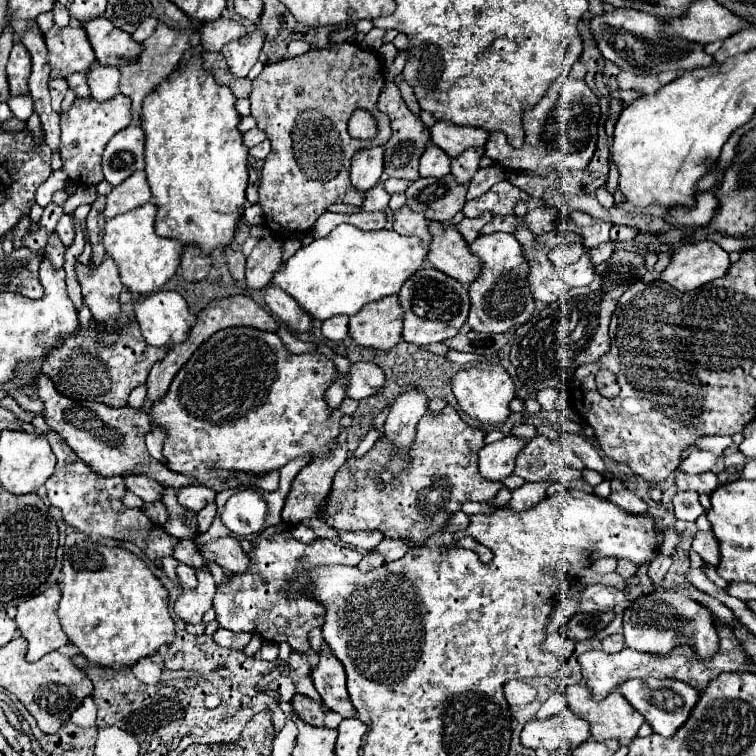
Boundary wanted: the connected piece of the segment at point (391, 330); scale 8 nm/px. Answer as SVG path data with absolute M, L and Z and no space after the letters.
M386 296L384 300L366 304L356 316L352 316L348 332L350 332L350 338L360 346L388 350L388 348L394 348L402 340L402 320L404 320L404 310L400 306L398 296Z

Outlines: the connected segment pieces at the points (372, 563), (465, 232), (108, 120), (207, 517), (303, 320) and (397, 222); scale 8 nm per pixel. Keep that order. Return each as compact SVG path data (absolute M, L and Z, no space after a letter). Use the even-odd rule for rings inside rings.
M368 552L362 562L358 564L360 570L372 570L372 568L378 568L380 564L384 564L384 556L380 552Z
M484 212L482 216L478 216L478 218L466 218L466 220L462 220L458 226L456 226L456 230L464 236L464 240L470 240L470 242L474 242L476 238L478 238L478 234L480 234L480 230L482 230L482 226L484 224L488 224L490 220L494 218L494 214L492 212Z
M124 94L114 96L108 102L98 102L94 98L76 98L72 108L68 112L60 114L60 126L62 126L62 144L60 144L60 156L64 160L64 168L68 172L68 178L76 184L100 184L104 180L104 174L100 170L100 160L106 144L114 134L118 134L124 126L132 122L130 112L130 100Z
M210 502L210 504L206 504L202 508L202 512L200 512L200 528L202 530L208 530L210 528L212 520L214 520L214 514L216 514L216 504L214 502Z
M272 284L262 288L264 292L264 300L268 304L268 308L286 324L290 326L294 332L302 334L310 330L310 316L296 304L296 300L288 294L284 294L282 288L276 288Z
M408 206L394 210L394 230L402 236L420 236L422 244L430 244L428 224L430 220L422 212L414 212Z

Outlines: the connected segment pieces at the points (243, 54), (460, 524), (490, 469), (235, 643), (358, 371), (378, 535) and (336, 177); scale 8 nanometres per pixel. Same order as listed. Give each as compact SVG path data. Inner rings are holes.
M252 28L242 38L230 40L224 46L224 58L226 58L228 68L234 76L238 76L238 78L248 76L250 68L258 60L258 54L264 46L264 40L266 40L266 32L260 28Z
M456 512L456 514L452 514L452 520L448 520L446 532L458 532L458 530L464 530L466 526L468 526L468 514Z
M506 436L500 442L486 444L478 454L480 456L478 464L480 464L482 476L488 480L496 480L496 482L510 476L514 470L516 458L526 444L528 444L528 440L516 438L516 436Z
M218 630L214 634L214 640L218 646L222 648L236 648L236 650L244 650L244 646L250 642L252 636L244 636L244 632L228 632L228 630Z
M356 362L352 364L352 370L350 370L350 384L348 384L346 396L354 400L364 400L376 394L376 390L380 390L382 386L384 386L384 372L376 364Z
M362 530L362 532L340 532L342 542L360 548L360 550L374 550L382 540L384 534L378 530Z
M352 42L332 44L328 48L310 48L302 56L266 64L264 70L254 78L254 88L250 94L252 116L256 118L258 128L262 128L268 134L268 140L272 144L272 150L262 166L258 204L264 210L264 220L266 226L272 230L272 234L286 240L292 234L312 230L318 216L324 214L326 208L334 202L362 206L364 192L356 190L350 182L350 158L354 156L354 152L362 148L384 146L390 138L390 120L376 108L382 86L384 86L384 68L376 52L364 50ZM358 108L374 116L378 126L378 134L374 138L356 140L348 134L348 120L352 112Z

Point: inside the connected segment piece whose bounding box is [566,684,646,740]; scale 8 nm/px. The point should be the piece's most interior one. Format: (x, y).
(614, 717)

